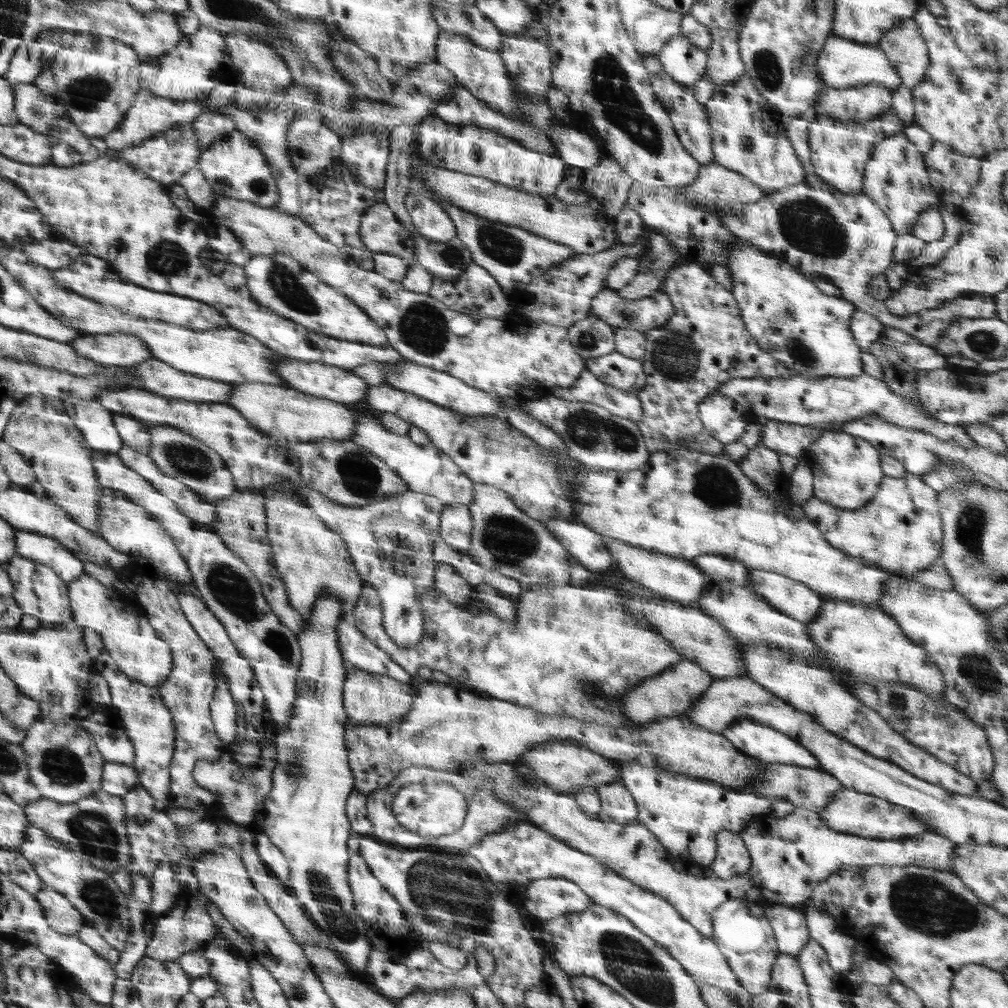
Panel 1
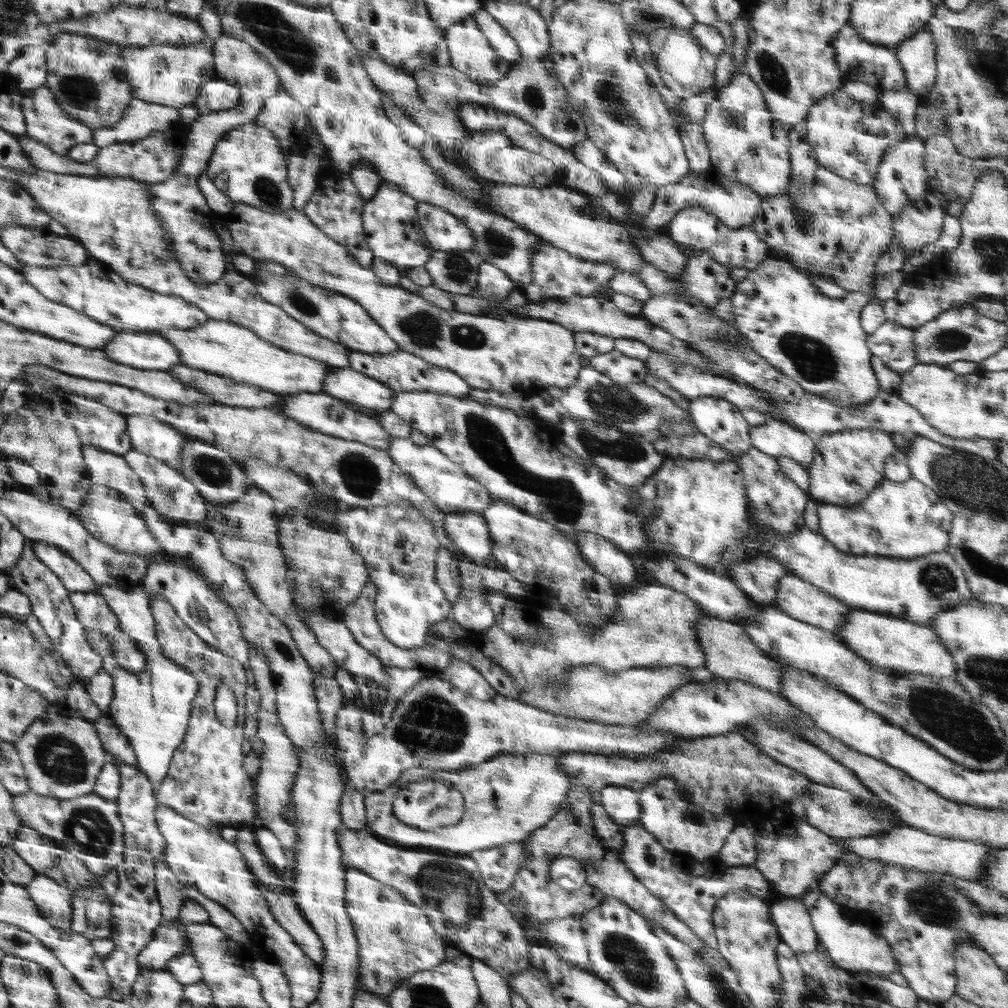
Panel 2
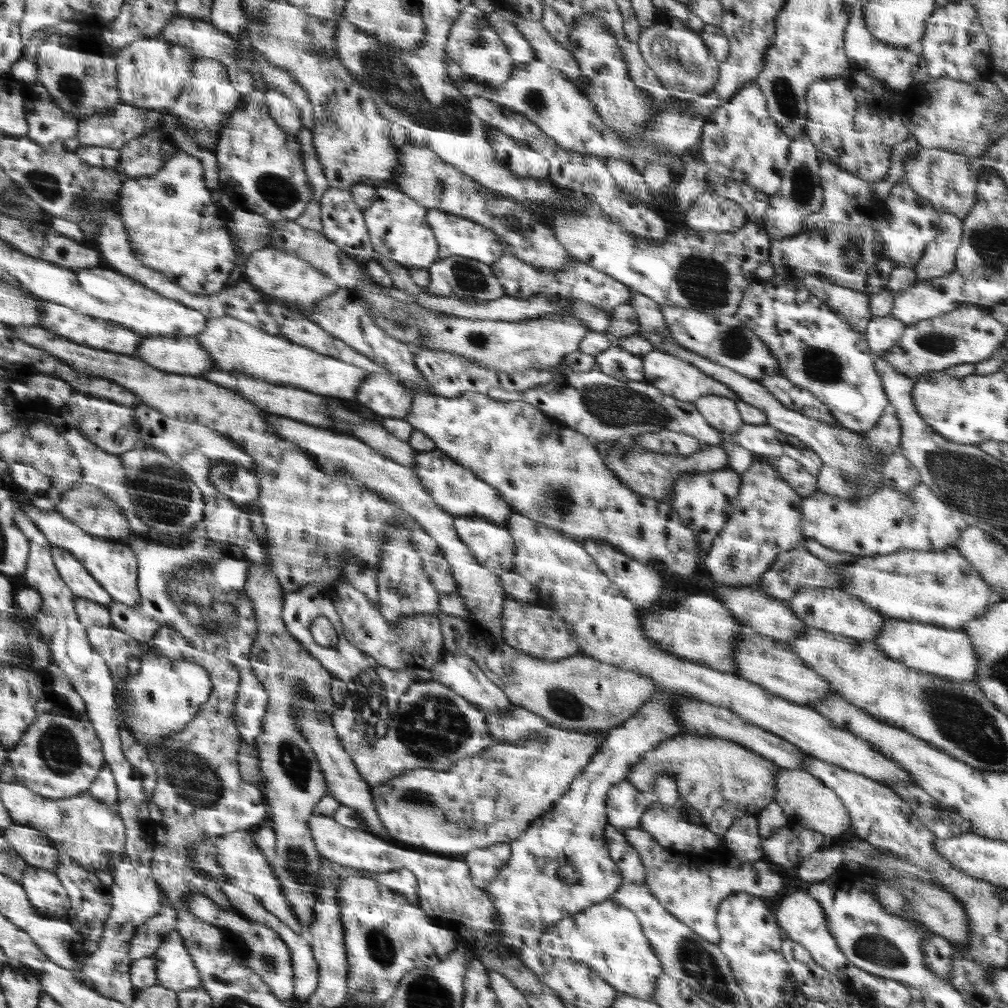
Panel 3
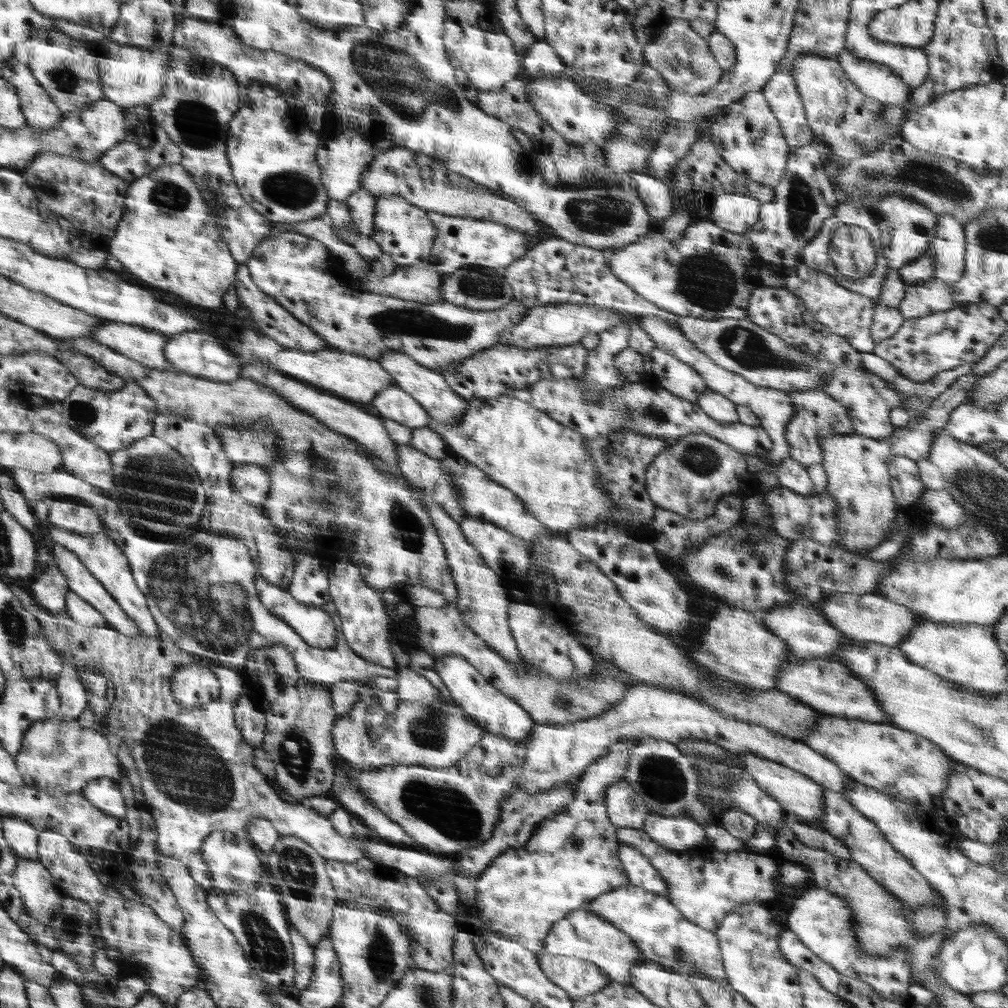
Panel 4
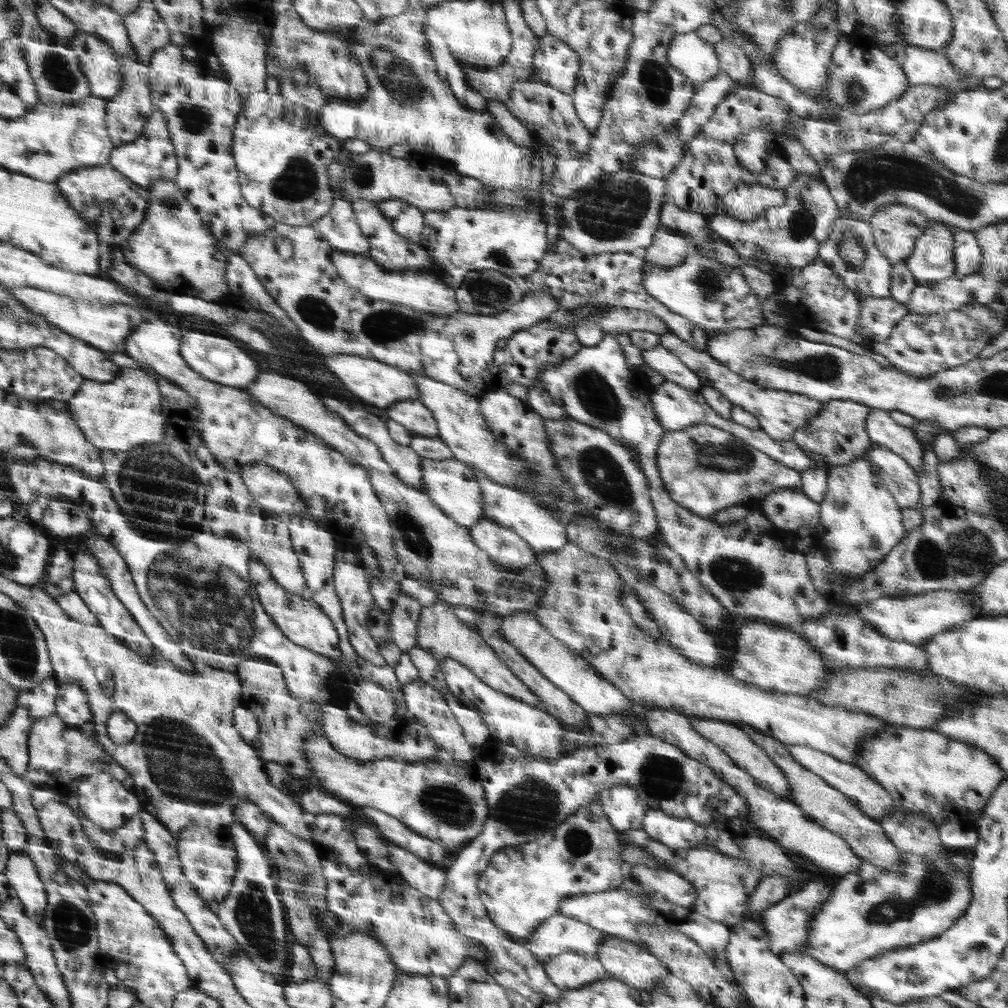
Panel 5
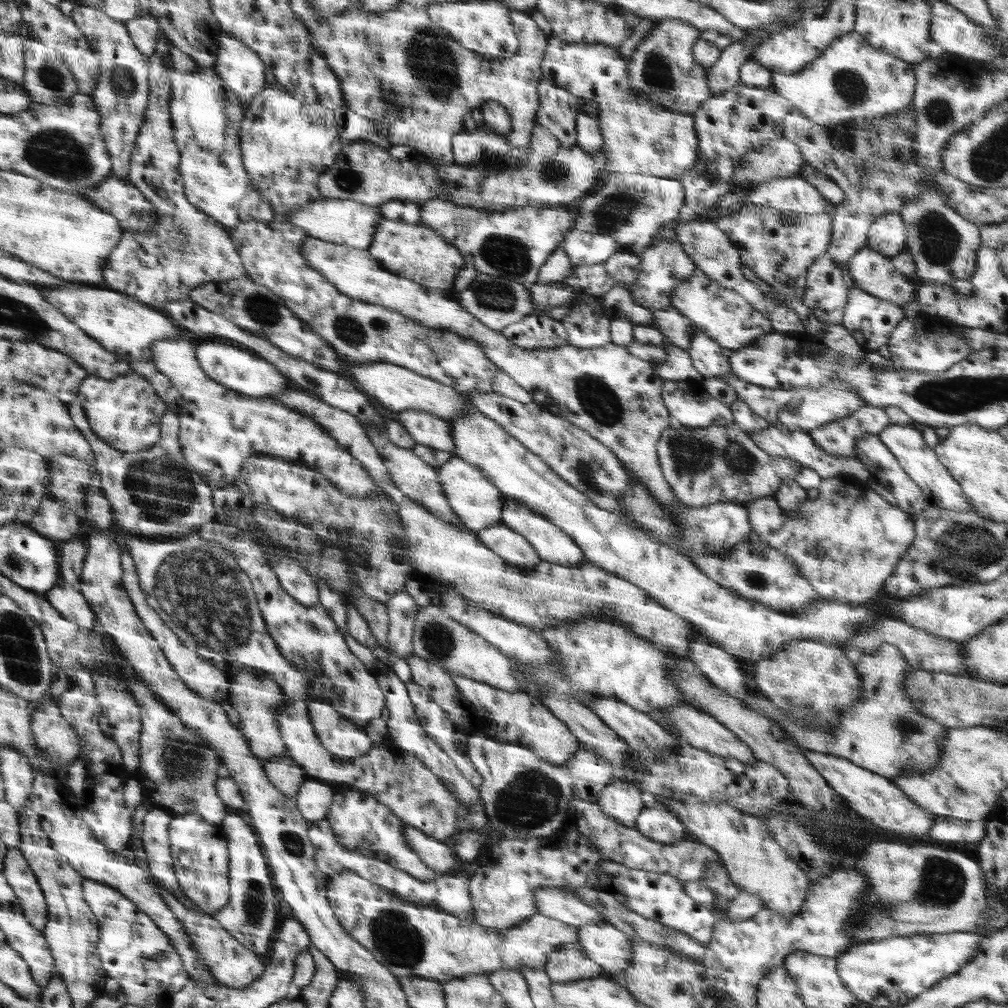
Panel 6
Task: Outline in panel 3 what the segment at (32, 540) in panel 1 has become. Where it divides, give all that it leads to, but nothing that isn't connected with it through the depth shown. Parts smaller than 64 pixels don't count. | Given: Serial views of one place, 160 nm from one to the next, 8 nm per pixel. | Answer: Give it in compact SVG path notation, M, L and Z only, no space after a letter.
M54 545L50 547L50 553L56 571L60 573L63 581L76 597L90 599L92 602L100 603L105 607L110 605L113 598L106 592L105 587L74 558L73 554Z

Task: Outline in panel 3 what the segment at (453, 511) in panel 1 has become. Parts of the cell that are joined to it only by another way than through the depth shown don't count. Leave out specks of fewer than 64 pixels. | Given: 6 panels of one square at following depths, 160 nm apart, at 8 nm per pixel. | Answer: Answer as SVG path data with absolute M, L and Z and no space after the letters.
M458 517L456 528L461 541L486 569L499 576L514 571L516 542L502 525L478 517Z

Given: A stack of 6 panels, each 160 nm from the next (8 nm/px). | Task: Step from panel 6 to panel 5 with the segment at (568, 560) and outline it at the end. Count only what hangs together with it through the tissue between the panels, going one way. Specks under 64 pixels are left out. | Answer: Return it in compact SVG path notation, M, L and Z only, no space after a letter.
M473 468L473 473L476 474L476 479L482 486L482 491L485 492L485 505L482 508L485 511L485 519L500 523L501 526L517 532L540 555L564 549L566 544L569 544L565 526L558 523L546 508L542 508L536 502L535 498L525 495L522 491L500 486L500 483L495 483L476 468Z

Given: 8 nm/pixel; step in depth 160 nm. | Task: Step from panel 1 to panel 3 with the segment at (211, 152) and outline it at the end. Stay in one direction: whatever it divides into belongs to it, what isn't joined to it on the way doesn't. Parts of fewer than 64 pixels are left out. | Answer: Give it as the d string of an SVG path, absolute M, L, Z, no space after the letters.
M253 91L244 96L242 106L230 114L221 128L215 152L219 186L242 210L260 214L272 222L296 220L314 196L304 172L300 140L282 130L269 114L265 93Z

